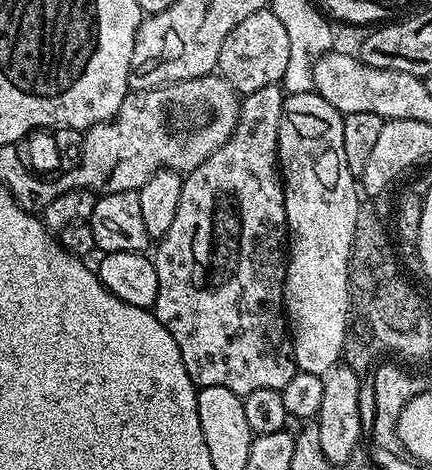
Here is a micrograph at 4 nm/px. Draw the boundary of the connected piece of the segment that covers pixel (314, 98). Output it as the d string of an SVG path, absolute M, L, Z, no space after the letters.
M311 90L309 92L291 92L283 99L282 113L280 114L280 126L278 127L278 166L282 178L282 189L286 192L286 230L288 233L288 259L286 261L286 283L282 285L282 302L284 305L284 315L288 321L288 331L292 337L292 347L294 349L294 366L297 371L307 372L322 376L329 368L333 368L335 364L343 359L342 347L344 346L346 331L348 329L348 321L351 319L351 306L349 296L348 282L348 262L350 261L350 247L352 246L352 234L356 230L356 214L358 213L358 205L360 203L360 192L356 187L356 177L348 170L348 162L344 158L344 122L342 121L343 113L336 111L328 102L324 102L324 98L317 92Z

